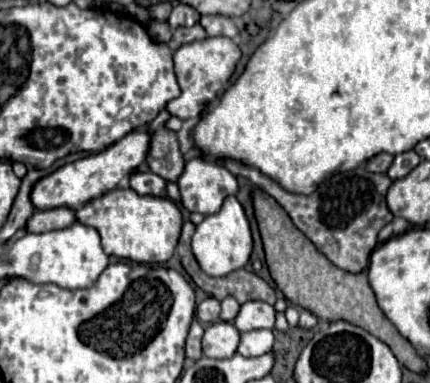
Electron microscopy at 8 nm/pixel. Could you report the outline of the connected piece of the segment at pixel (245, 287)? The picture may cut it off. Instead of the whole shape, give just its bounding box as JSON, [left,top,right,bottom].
[176,221,276,305]

